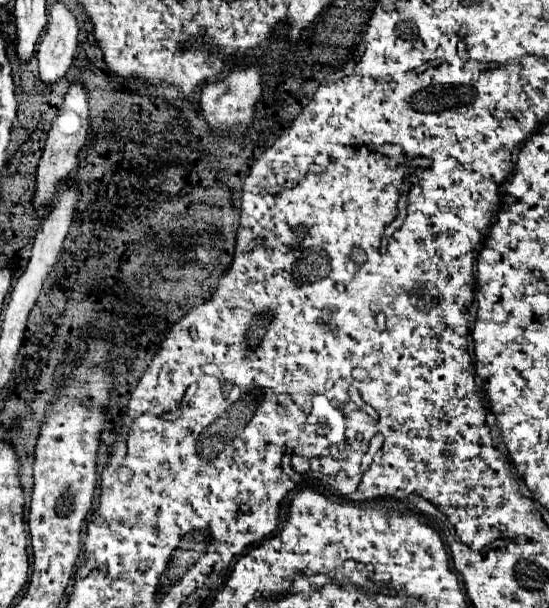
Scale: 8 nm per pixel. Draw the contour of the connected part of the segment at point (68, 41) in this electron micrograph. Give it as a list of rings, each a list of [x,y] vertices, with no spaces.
[[[53,4],[49,8],[47,32],[37,46],[39,78],[45,86],[51,86],[69,70],[77,48],[77,34],[79,28],[75,16],[65,10],[63,4]]]

